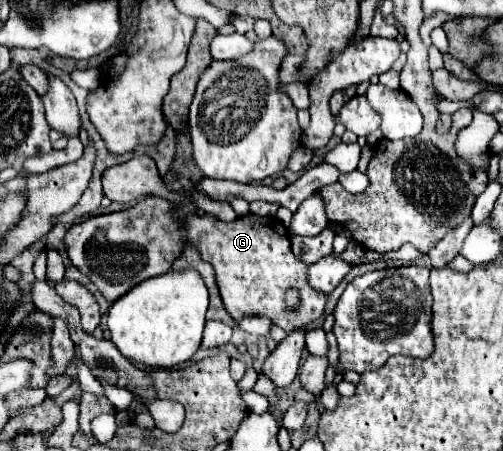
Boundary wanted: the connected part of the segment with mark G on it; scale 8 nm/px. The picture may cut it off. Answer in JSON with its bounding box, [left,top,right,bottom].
[186,214,328,332]

